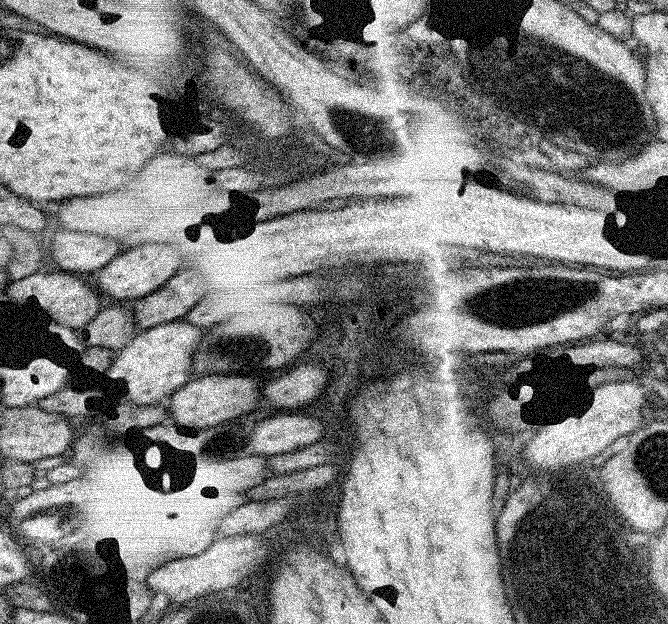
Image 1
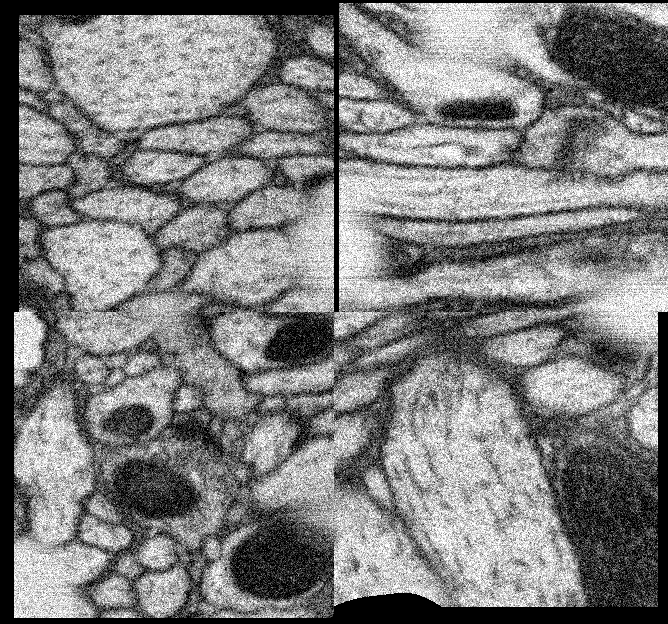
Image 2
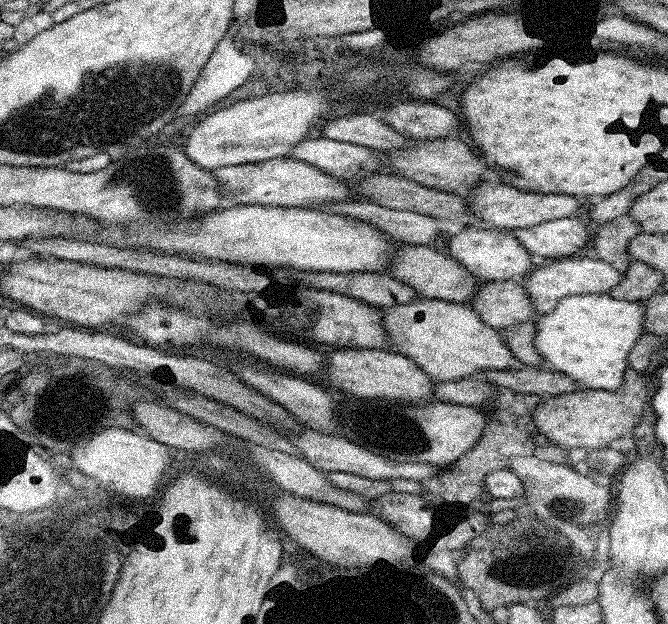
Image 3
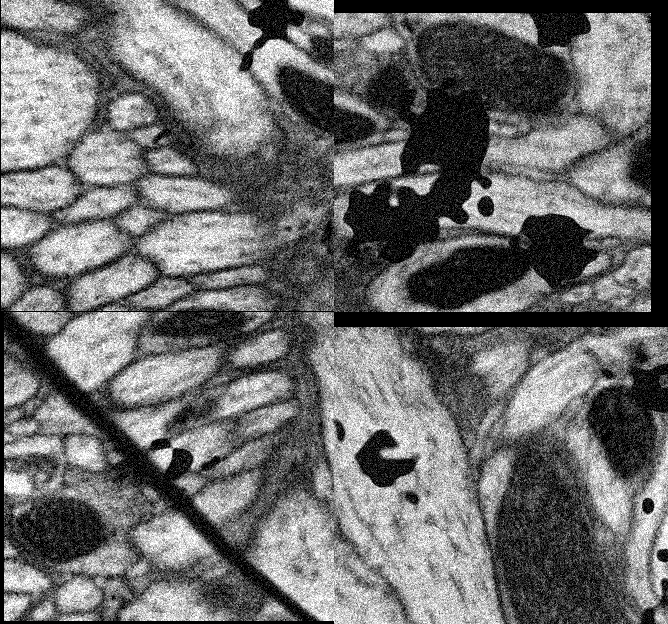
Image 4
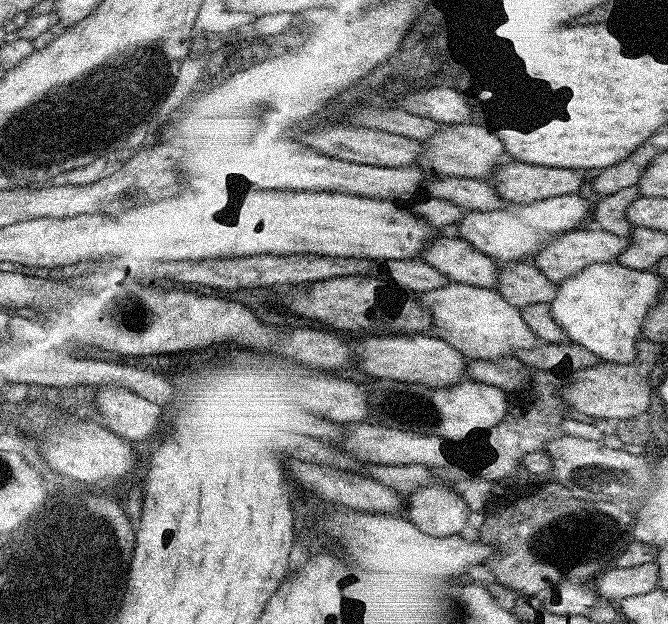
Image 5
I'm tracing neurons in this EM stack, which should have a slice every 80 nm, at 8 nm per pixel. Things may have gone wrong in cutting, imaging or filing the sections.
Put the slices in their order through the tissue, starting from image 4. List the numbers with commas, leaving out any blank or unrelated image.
4, 1, 5, 2, 3

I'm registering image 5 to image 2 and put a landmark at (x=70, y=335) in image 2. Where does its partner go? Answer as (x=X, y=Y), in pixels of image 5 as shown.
(x=636, y=400)

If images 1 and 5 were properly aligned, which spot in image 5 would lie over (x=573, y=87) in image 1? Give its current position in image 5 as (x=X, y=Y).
(x=67, y=111)

